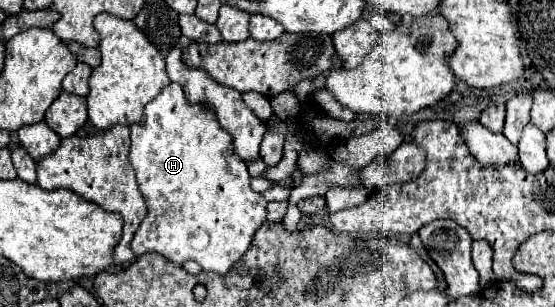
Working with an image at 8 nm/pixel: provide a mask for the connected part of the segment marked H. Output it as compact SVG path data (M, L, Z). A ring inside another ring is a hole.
M179 83L167 85L159 97L145 105L145 123L131 125L129 161L137 173L137 183L147 199L149 213L131 243L135 255L157 251L175 265L187 259L197 261L205 271L225 275L247 251L253 233L265 223L267 201L249 187L249 171L233 151L233 137L221 129L215 111L207 105L193 105L185 99Z

